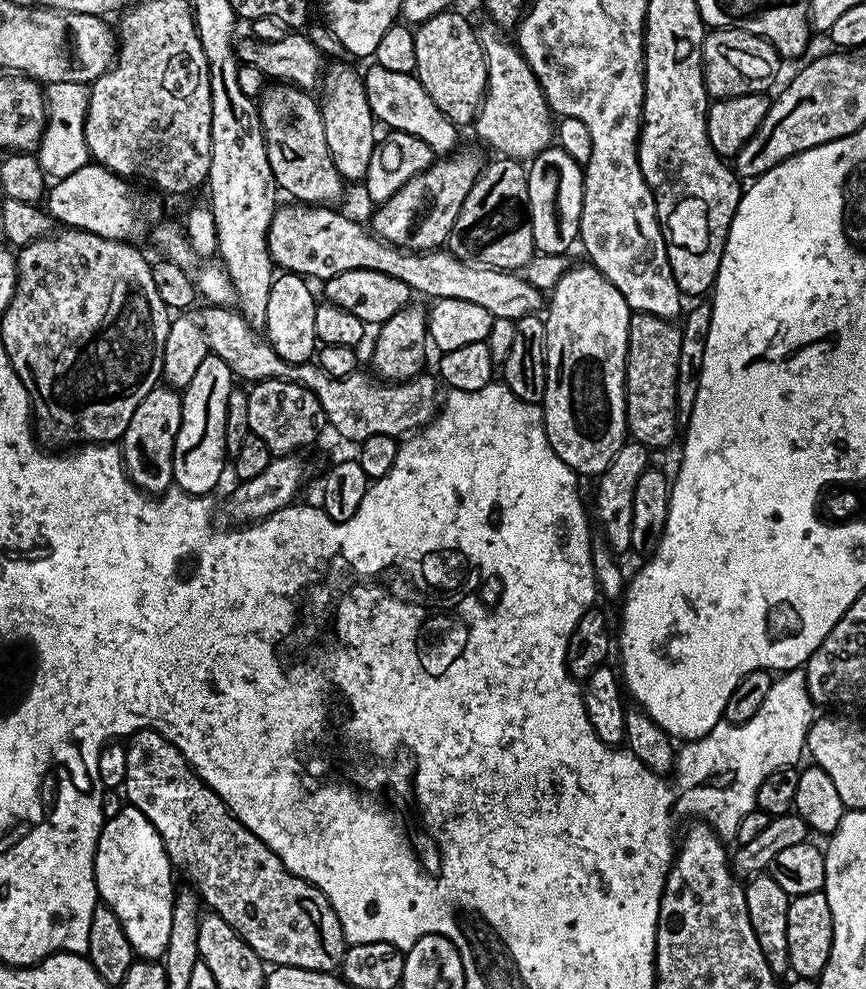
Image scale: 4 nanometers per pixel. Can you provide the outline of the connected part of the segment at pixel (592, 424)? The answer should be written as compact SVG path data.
M583 263L578 265L577 268L576 265L569 267L568 271L562 274L562 278L556 283L556 287L551 289L550 299L546 304L548 316L543 317L544 329L546 330L544 362L548 365L548 369L546 370L546 390L544 391L542 407L544 409L546 438L550 438L550 446L554 450L554 454L558 454L558 458L562 458L562 462L566 462L566 466L570 466L572 471L581 477L592 476L591 478L596 478L606 470L606 466L610 466L610 462L614 462L614 454L618 454L618 450L622 450L628 436L624 379L626 378L626 366L628 365L628 331L630 330L630 318L633 311L628 307L626 298L622 298L622 294L618 294L618 290L614 290L612 283L597 268L593 268L591 263Z

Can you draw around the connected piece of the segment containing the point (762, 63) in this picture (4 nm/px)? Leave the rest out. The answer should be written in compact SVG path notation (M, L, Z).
M713 28L705 35L702 50L704 85L712 100L738 98L742 94L767 93L780 72L782 58L769 40L737 28Z

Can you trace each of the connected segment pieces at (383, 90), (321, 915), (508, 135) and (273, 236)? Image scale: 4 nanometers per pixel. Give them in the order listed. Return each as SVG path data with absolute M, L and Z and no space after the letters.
M375 62L371 63L370 66L367 72L365 70L362 77L364 79L365 94L368 104L375 119L379 123L384 122L388 125L386 127L393 131L414 134L416 137L426 142L427 145L430 145L435 155L446 156L457 149L459 145L457 144L458 132L460 132L459 127L442 114L442 110L438 109L434 100L430 98L430 94L426 93L426 88L422 86L420 80L417 79L413 73L388 70L381 64Z
M142 728L138 732L132 733L126 740L126 778L122 795L125 796L127 803L131 807L142 810L142 814L146 814L146 818L150 818L150 822L154 826L154 830L158 830L158 834L162 838L162 842L166 846L166 854L172 860L173 869L180 870L184 868L184 872L188 875L187 883L191 885L197 896L205 905L208 904L215 915L222 917L226 922L230 922L230 926L234 926L234 930L243 940L248 943L258 955L265 965L275 966L302 966L306 970L322 970L323 972L336 972L343 965L344 954L346 951L346 941L342 934L342 926L338 922L338 914L334 914L334 906L330 906L330 902L326 898L326 894L322 894L322 890L318 890L310 882L306 882L302 878L298 878L290 870L286 870L282 866L282 862L278 858L278 854L274 854L274 850L267 848L262 841L255 836L250 829L242 823L235 814L227 808L222 802L222 798L214 791L209 784L205 784L194 769L188 765L188 760L182 755L177 748L167 740L162 734L158 734L153 728Z
M485 23L485 28L479 29L480 44L484 47L484 57L488 67L488 93L484 95L484 102L480 105L480 111L476 113L474 129L501 157L521 162L531 161L543 148L549 147L554 140L554 113L548 107L548 99L540 85L540 80L530 70L526 58L520 52L519 47L511 39L508 40L503 31L495 24Z
M299 202L277 207L268 231L268 252L273 265L316 282L329 280L346 270L378 270L406 282L413 293L420 295L421 292L436 300L462 298L462 302L474 302L490 310L494 318L518 321L545 307L545 293L515 271L468 264L447 250L409 252L406 248L395 248L365 225L364 229L358 221L336 210L332 206L305 206Z

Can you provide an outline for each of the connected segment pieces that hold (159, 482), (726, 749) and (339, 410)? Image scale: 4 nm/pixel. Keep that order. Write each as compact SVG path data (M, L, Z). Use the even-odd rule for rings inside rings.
M158 386L138 402L138 410L130 417L130 426L126 426L122 437L122 455L124 457L124 468L128 471L129 478L132 479L143 492L149 494L159 494L167 492L173 487L174 481L174 442L178 438L178 430L182 426L182 396L175 388Z
M789 670L779 678L773 679L766 702L758 706L758 714L741 724L728 724L728 740L723 727L710 730L708 736L691 741L690 747L679 749L681 761L689 760L692 765L688 772L696 785L692 796L698 807L704 811L703 819L715 828L716 835L725 842L735 841L738 826L746 814L757 811L758 786L774 770L791 768L800 755L805 755L808 742L808 729L814 723L814 705L803 671ZM692 748L692 752L690 749ZM708 776L709 784L700 784Z
M208 306L205 309L204 313L199 313L198 319L206 334L211 355L222 358L222 362L230 366L237 381L289 380L306 386L318 398L325 421L344 440L359 442L374 434L404 438L426 427L438 415L442 391L440 392L441 385L435 375L421 374L413 376L411 380L399 382L381 382L371 375L363 376L363 371L360 370L349 376L331 376L316 362L286 362L278 354L278 350L274 350L274 346L248 324L235 307Z

